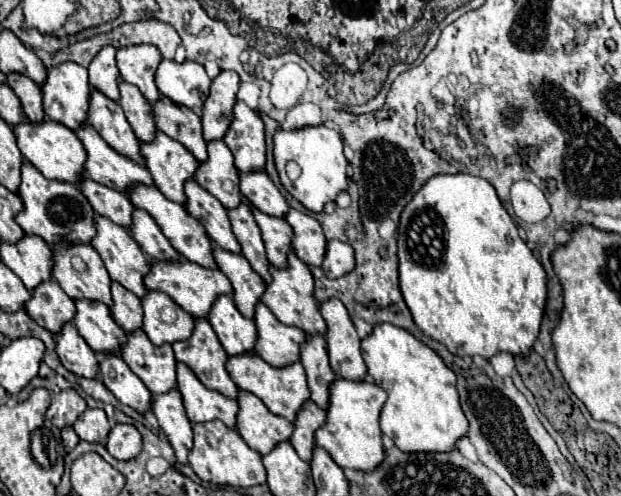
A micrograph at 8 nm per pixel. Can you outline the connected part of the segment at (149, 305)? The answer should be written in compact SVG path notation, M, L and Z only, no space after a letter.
M148 291L142 299L144 323L142 331L154 345L184 341L192 335L194 317L176 305L162 291Z

